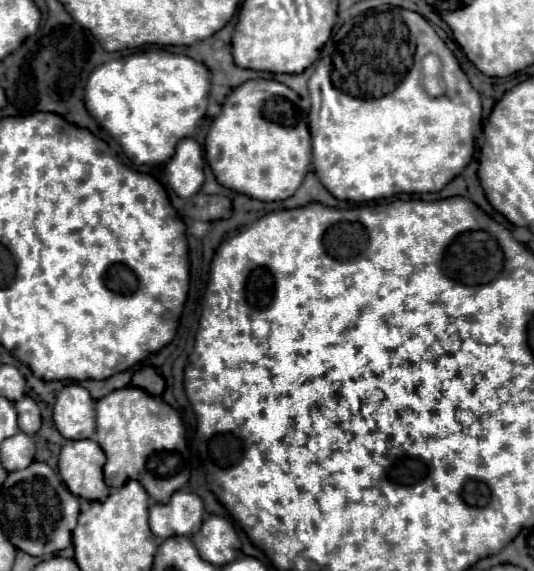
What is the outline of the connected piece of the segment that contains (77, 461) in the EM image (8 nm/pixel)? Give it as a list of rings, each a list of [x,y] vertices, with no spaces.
[[[66,441],[60,451],[58,471],[74,495],[88,501],[104,501],[110,493],[102,477],[104,461],[104,451],[96,441]]]

